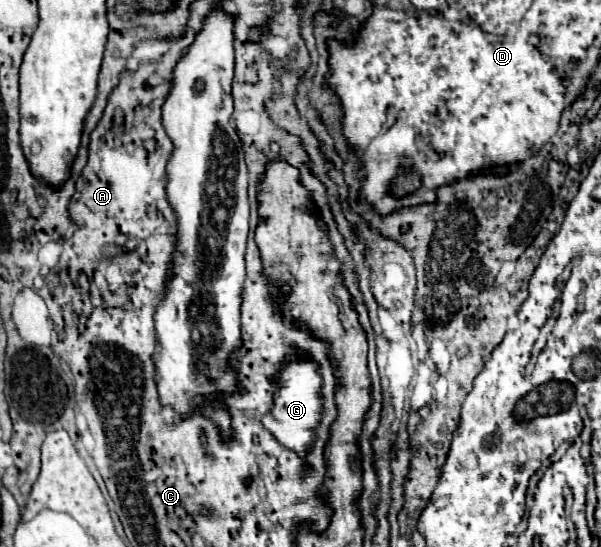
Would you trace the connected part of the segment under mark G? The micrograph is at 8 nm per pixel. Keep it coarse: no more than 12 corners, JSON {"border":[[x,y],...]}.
{"border":[[290,358],[264,426],[300,456],[320,420],[322,378]]}

